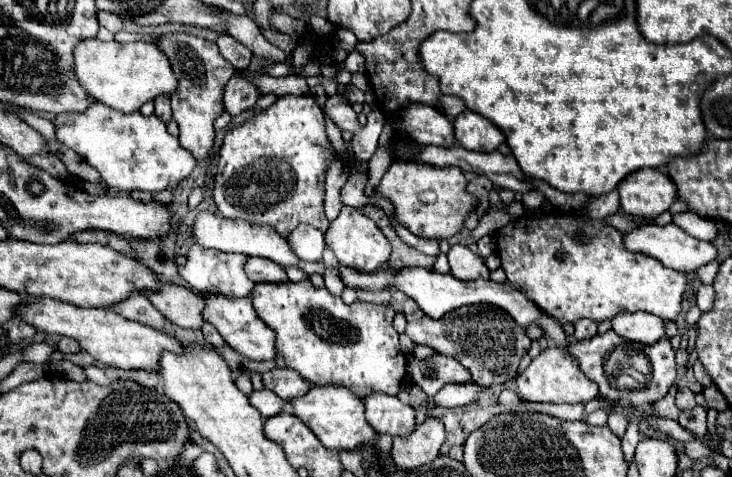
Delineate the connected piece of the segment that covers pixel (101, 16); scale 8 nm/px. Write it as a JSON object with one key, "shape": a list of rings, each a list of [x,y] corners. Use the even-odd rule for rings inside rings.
{"shape":[[[98,10],[96,12],[96,16],[98,16],[98,22],[100,22],[100,26],[104,26],[104,28],[108,28],[110,32],[120,32],[122,30],[122,20],[120,20],[120,16],[118,14],[112,14],[112,12],[104,12],[104,10]]]}

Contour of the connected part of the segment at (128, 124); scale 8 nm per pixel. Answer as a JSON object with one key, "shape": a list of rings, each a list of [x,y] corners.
{"shape":[[[92,102],[84,112],[58,114],[54,126],[56,142],[74,150],[94,166],[110,190],[160,192],[176,186],[196,166],[194,156],[180,146],[176,136],[166,132],[166,124],[154,114],[142,116],[140,110],[126,114],[106,104]]]}

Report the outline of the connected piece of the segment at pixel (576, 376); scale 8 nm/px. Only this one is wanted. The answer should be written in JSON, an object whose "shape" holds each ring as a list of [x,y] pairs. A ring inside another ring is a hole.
{"shape":[[[546,348],[540,356],[536,356],[530,366],[516,376],[518,394],[524,400],[530,402],[552,402],[552,404],[576,404],[576,402],[588,402],[598,396],[596,382],[588,380],[586,374],[580,370],[576,360],[566,354],[562,348]]]}

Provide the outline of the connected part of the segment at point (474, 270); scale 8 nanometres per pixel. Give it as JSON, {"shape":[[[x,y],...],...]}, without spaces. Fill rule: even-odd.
{"shape":[[[454,244],[450,248],[448,262],[450,262],[452,276],[458,280],[478,280],[478,278],[488,280],[490,276],[490,270],[486,268],[484,260],[462,244]]]}

